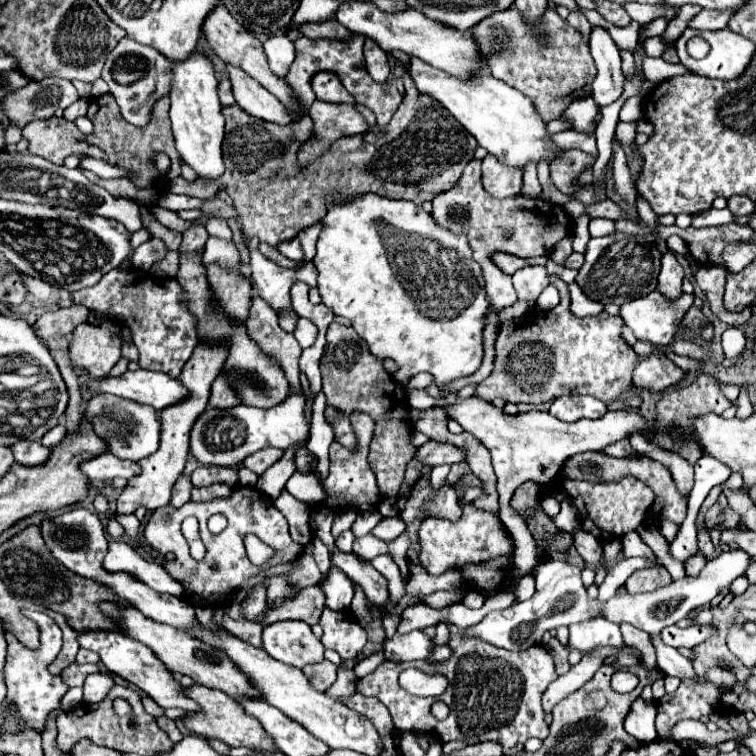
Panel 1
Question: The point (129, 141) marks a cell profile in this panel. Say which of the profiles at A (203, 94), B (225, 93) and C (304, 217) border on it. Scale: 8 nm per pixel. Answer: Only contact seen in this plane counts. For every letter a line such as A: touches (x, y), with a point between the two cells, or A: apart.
A: touches (171, 129)
B: apart
C: touches (171, 180)

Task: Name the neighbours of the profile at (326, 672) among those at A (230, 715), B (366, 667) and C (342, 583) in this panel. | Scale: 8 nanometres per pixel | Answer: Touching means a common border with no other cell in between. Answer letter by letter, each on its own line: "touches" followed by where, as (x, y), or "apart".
A: apart
B: apart
C: apart

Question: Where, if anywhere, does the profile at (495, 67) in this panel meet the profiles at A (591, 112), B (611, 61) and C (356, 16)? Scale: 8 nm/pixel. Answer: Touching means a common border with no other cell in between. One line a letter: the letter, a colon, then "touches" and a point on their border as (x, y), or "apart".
A: touches (571, 102)
B: touches (595, 65)
C: touches (477, 49)

